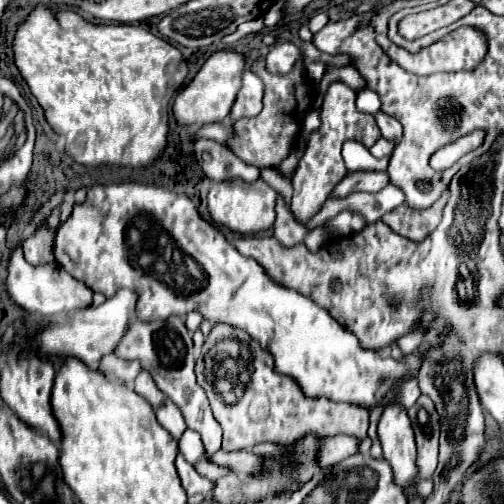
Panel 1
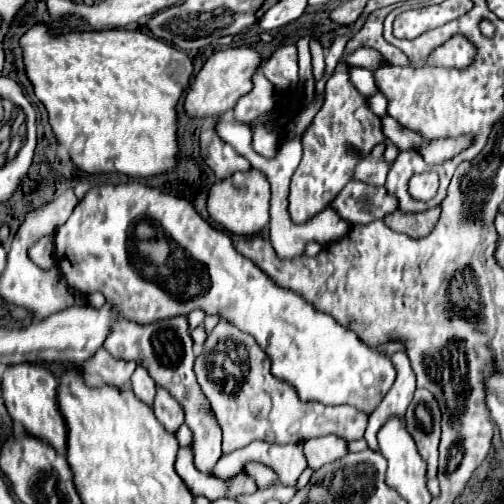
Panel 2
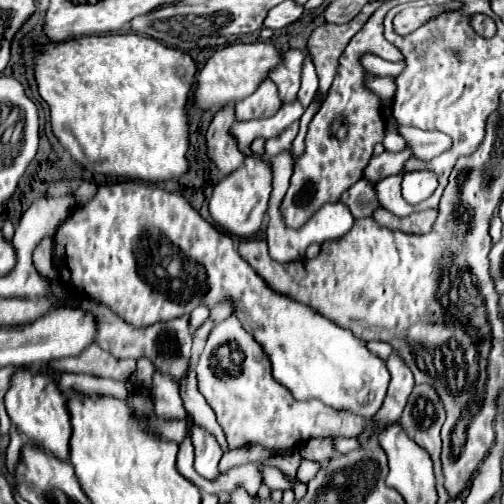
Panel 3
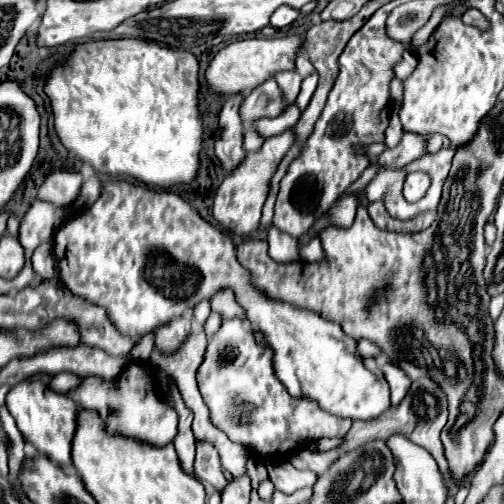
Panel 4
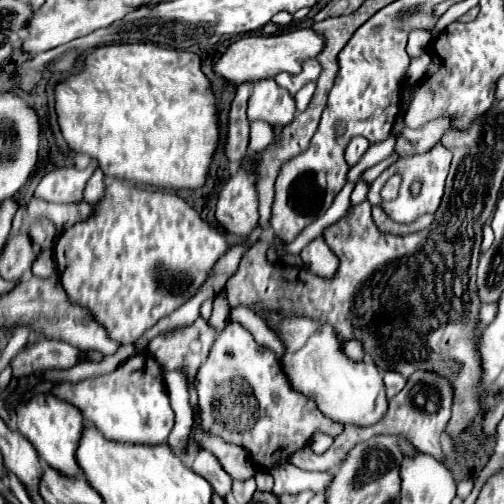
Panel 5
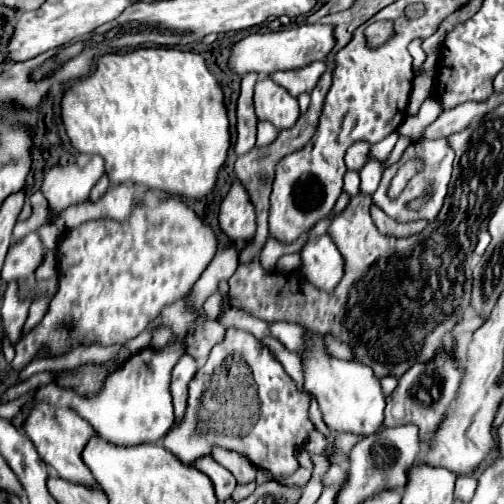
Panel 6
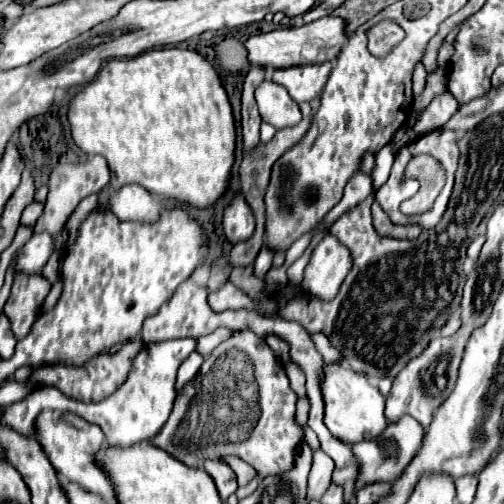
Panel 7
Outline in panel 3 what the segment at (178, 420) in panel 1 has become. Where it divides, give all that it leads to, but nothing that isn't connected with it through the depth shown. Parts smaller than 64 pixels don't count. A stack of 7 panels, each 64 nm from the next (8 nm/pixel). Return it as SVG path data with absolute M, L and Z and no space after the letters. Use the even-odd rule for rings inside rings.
M156 372L152 378L152 398L154 398L154 410L162 418L186 418L186 410L182 404L182 398L178 394L178 384L170 374Z

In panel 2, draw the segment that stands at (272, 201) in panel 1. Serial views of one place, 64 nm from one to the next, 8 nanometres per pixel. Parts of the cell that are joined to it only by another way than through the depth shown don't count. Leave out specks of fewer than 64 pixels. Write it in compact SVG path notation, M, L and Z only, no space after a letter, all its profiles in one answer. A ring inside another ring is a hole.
M250 168L248 172L236 172L210 188L208 196L210 218L236 236L254 236L264 226L268 226L270 220L268 208L270 208L270 184L266 180L266 174L256 168Z

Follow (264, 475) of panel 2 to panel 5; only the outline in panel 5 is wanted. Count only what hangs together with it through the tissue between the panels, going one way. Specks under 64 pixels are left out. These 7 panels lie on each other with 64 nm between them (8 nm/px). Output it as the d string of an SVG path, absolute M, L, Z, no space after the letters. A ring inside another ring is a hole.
M288 464L288 468L272 468L274 492L276 494L298 494L302 490L312 490L322 494L332 482L332 472L308 472L298 466Z

